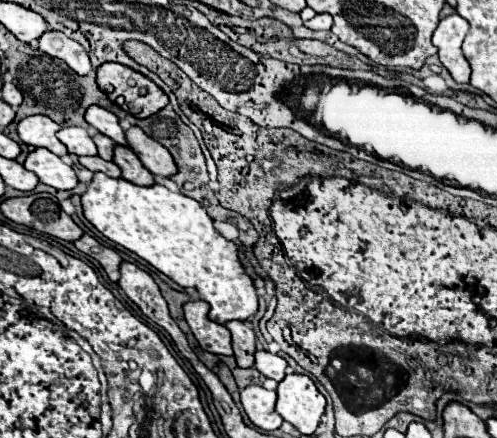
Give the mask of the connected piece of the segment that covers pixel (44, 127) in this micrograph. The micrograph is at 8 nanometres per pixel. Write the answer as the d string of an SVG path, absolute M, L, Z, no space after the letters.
M28 116L18 122L18 136L24 144L32 148L48 148L56 156L68 154L66 146L58 142L56 132L60 130L60 124L46 116Z

